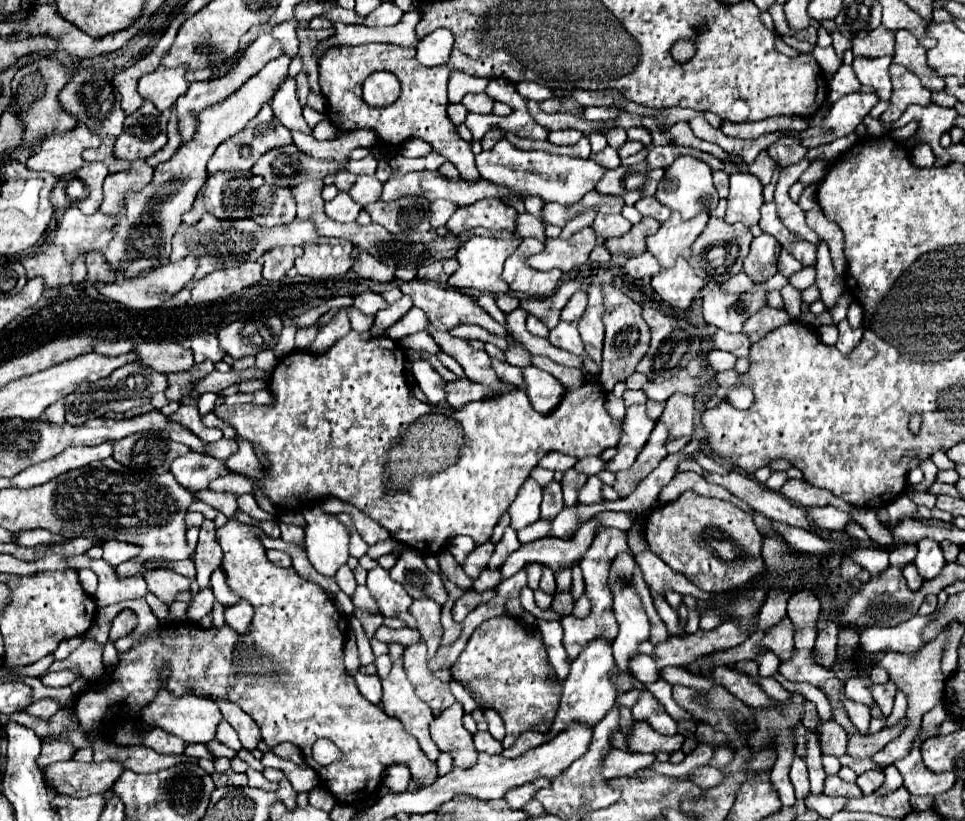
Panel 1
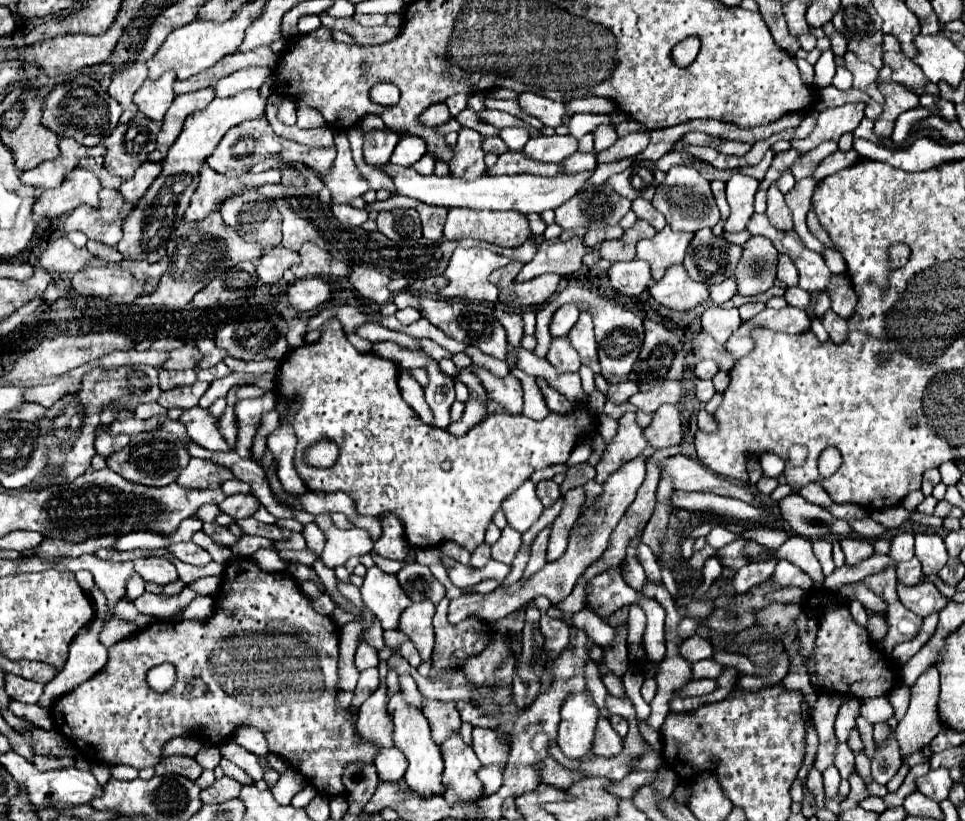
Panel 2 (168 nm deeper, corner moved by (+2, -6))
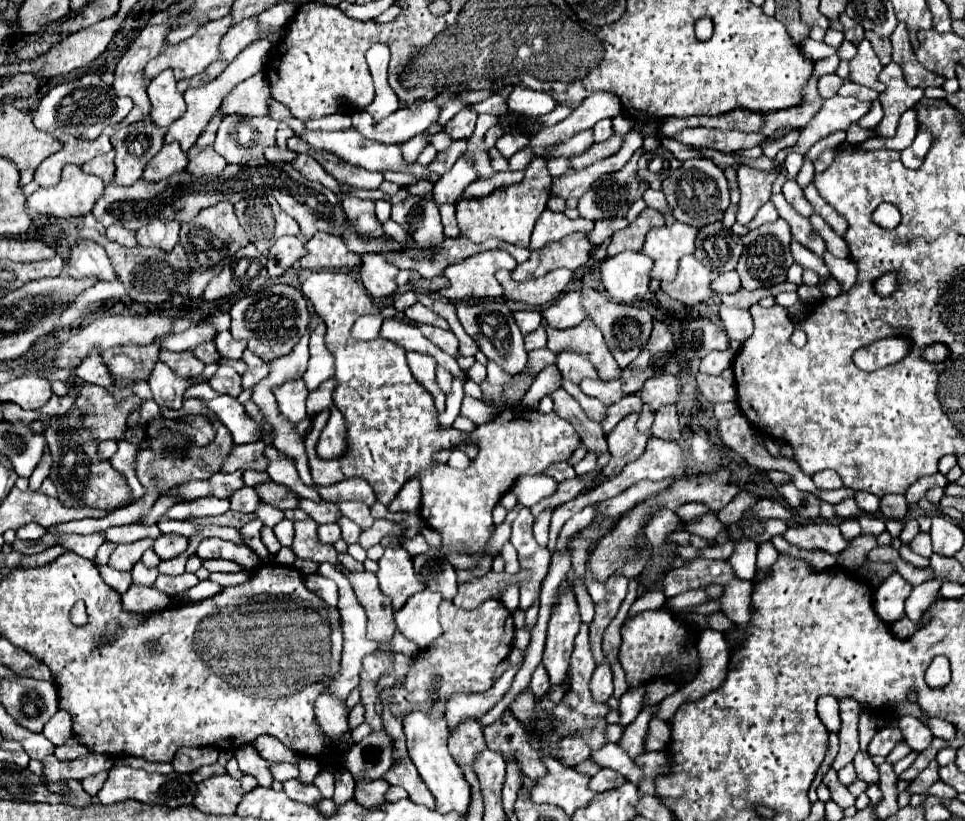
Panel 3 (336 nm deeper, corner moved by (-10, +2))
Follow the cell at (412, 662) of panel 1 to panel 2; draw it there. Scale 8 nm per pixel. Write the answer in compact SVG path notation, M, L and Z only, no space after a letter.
M423 700L423 714L429 720L433 740L441 744L447 736L449 730L459 730L459 712L455 708L455 702L439 702L439 700Z

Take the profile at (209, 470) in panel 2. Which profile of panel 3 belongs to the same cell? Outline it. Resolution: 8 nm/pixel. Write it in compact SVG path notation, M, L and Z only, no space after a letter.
M259 440L259 442L253 442L253 444L243 444L243 446L235 446L229 454L229 458L225 460L221 472L233 472L233 470L267 470L269 466L269 460L267 456L263 454L265 450L265 442Z

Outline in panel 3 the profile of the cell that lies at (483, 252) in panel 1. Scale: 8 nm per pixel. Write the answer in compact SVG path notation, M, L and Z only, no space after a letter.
M487 250L465 258L449 266L443 276L449 280L449 286L439 294L447 300L465 300L465 298L497 298L503 296L501 284L495 280L499 268L513 270L517 262L503 250Z

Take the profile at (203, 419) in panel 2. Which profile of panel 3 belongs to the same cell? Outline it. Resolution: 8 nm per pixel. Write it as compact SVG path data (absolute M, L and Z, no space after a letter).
M217 396L207 402L207 406L217 414L217 418L229 428L235 444L249 444L261 438L261 426L245 412L243 404L233 396Z

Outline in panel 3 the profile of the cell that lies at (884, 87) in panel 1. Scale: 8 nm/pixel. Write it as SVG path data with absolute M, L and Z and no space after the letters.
M863 40L859 46L857 46L857 56L849 62L849 80L855 82L855 84L861 84L861 86L867 86L867 88L873 88L877 92L883 92L885 86L877 80L879 72L881 72L881 64L879 64L879 58L877 54L873 52L869 40Z

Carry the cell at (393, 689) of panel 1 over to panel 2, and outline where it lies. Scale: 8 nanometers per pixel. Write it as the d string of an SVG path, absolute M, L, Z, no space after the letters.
M395 692L389 700L389 712L393 716L393 742L395 746L405 754L409 768L403 776L403 780L415 788L417 792L421 792L421 796L429 796L429 794L443 794L443 786L441 786L441 774L443 774L443 760L441 760L441 752L439 746L433 742L431 738L431 730L429 730L429 722L423 716L423 712L411 704L405 702L403 692Z

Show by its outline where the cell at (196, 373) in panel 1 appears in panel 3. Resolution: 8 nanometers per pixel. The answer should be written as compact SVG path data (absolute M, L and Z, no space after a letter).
M159 350L159 358L177 374L183 376L199 376L205 368L205 364L201 360L197 360L193 356L191 350L183 350L183 352L171 352L171 350Z

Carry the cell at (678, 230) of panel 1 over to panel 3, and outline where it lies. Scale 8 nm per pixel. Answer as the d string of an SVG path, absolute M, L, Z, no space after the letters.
M675 222L673 226L659 226L649 230L643 244L643 254L653 260L649 276L653 280L673 280L677 274L677 264L685 254L695 250L697 228Z

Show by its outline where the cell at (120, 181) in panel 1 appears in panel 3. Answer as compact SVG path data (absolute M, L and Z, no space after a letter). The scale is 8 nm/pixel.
M179 142L163 144L159 154L149 162L149 166L143 172L143 178L149 182L165 180L177 172L183 172L187 166L187 154L181 150Z

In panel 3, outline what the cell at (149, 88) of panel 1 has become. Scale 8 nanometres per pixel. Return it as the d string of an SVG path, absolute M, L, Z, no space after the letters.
M171 70L161 72L147 86L147 94L151 100L151 120L161 128L173 124L185 112L185 100L175 86L177 80L173 78Z

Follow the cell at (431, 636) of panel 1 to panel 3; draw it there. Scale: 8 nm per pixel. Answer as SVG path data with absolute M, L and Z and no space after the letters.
M421 590L413 594L401 610L395 612L397 630L415 642L419 650L429 646L433 640L441 636L441 624L439 624L439 602L441 594L433 590Z

